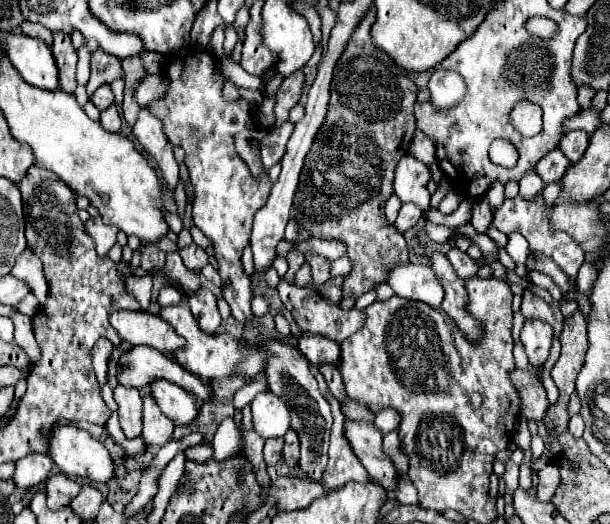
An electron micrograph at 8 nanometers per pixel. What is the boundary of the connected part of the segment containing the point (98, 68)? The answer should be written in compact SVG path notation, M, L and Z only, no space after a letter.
M97 50L91 54L91 78L87 84L87 94L93 96L93 92L103 86L111 84L117 78L123 78L123 66L121 58L115 58L111 54L105 54L103 50Z

